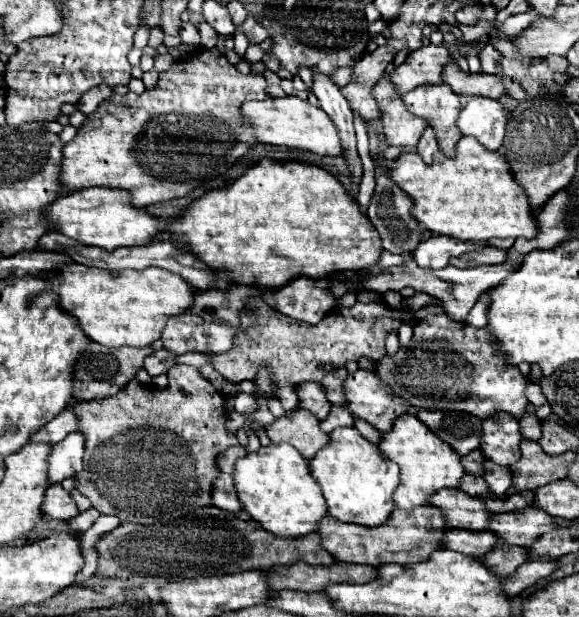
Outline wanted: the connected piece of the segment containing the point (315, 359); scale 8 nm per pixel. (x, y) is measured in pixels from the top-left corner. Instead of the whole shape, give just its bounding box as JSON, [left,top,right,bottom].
[212,297,418,407]

